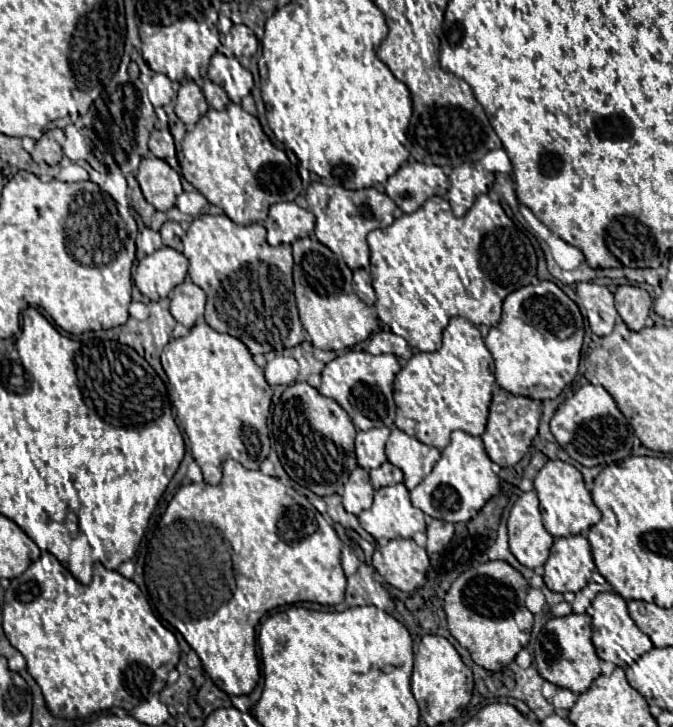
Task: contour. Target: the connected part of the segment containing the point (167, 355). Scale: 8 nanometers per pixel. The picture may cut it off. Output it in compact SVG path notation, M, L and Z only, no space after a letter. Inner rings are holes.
M201 319L189 329L185 337L171 339L165 345L161 353L161 365L169 379L168 394L172 406L175 407L177 423L189 437L193 457L199 463L205 481L209 485L217 485L223 473L221 467L229 457L241 461L241 465L245 465L247 469L259 469L261 461L269 455L267 415L269 415L273 391L265 381L263 369L255 365L253 355L249 353L245 343L227 333L213 331Z

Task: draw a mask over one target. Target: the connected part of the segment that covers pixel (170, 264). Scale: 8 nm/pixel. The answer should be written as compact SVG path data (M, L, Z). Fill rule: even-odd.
M161 247L155 253L139 261L133 275L137 289L149 299L147 293L153 293L151 301L159 301L159 293L171 293L175 285L187 277L187 257L175 249Z

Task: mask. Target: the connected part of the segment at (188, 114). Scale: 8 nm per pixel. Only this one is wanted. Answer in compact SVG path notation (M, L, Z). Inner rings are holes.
M193 81L179 87L175 113L185 125L195 125L207 113L207 109L209 109L209 105L205 101L205 95Z

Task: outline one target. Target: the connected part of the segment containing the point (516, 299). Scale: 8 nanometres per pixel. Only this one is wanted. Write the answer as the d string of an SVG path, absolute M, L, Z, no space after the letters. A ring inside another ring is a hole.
M553 281L515 289L503 301L501 321L485 337L485 345L495 359L499 387L531 399L555 399L577 375L583 335L585 323L579 307Z

